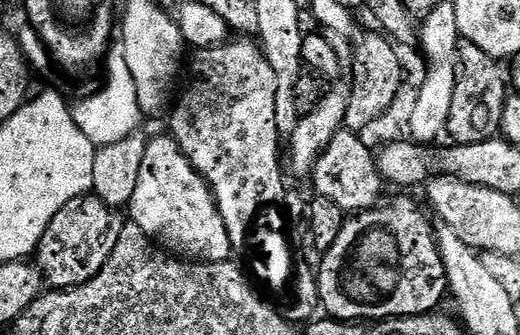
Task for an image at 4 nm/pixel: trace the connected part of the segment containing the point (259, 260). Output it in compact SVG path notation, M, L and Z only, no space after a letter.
M265 208L253 212L251 218L248 218L247 226L244 226L239 245L244 249L243 265L257 293L285 312L296 302L298 260L296 250L292 247L292 230L280 219L278 211L276 208Z

